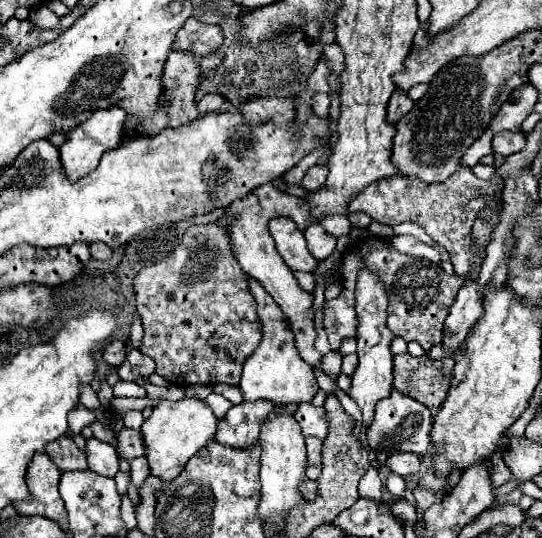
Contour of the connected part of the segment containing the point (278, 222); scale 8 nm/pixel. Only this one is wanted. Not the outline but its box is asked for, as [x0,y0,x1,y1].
[269,216,317,272]

